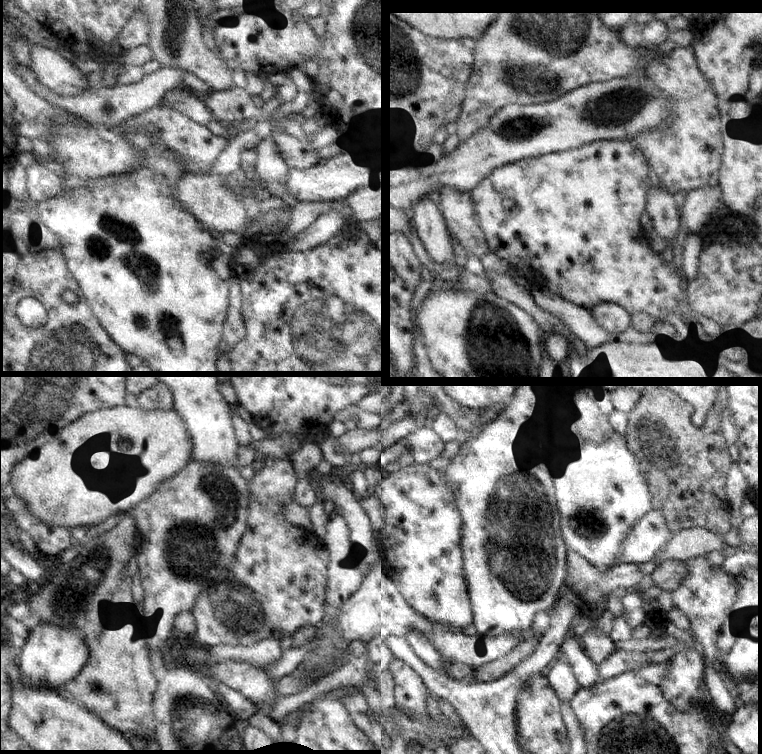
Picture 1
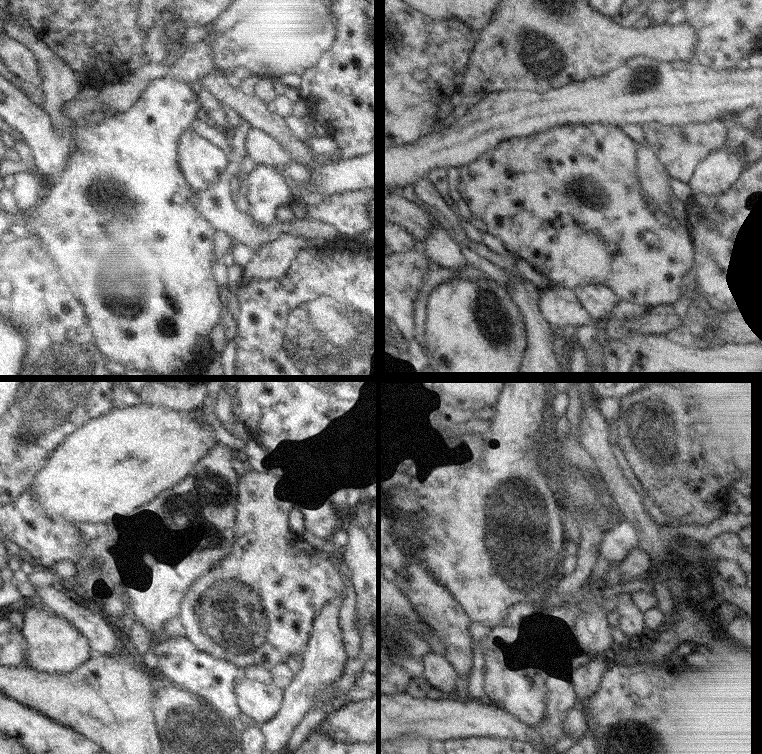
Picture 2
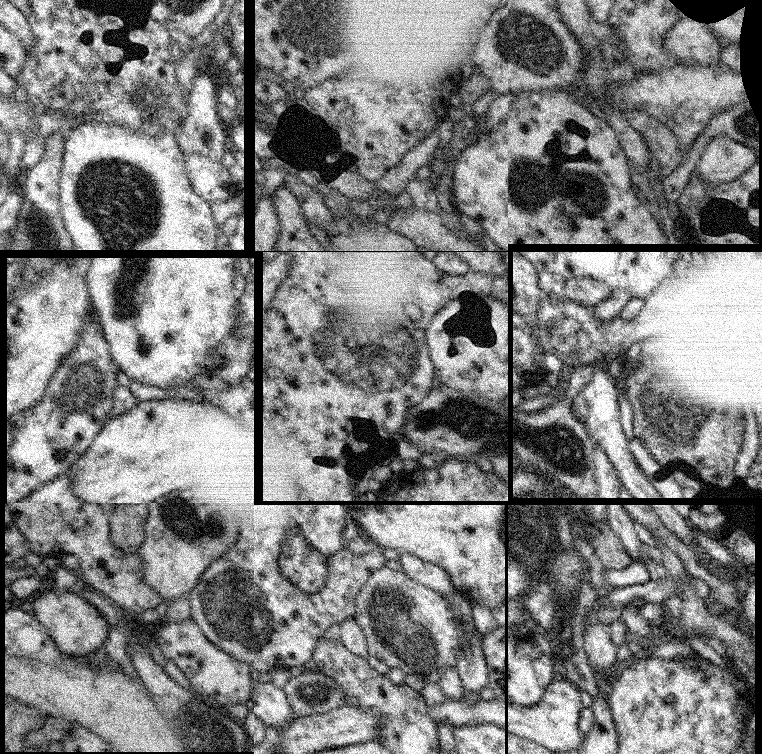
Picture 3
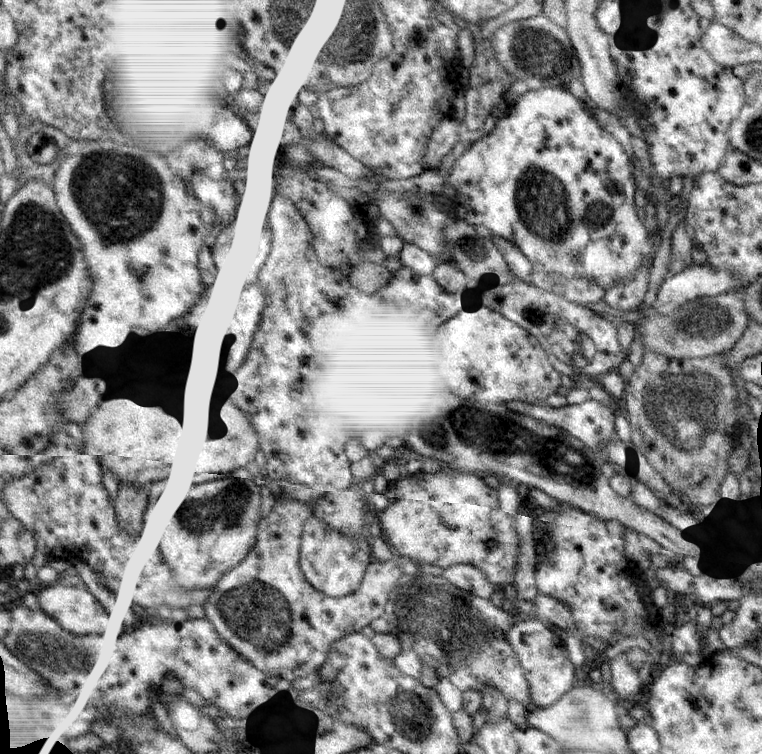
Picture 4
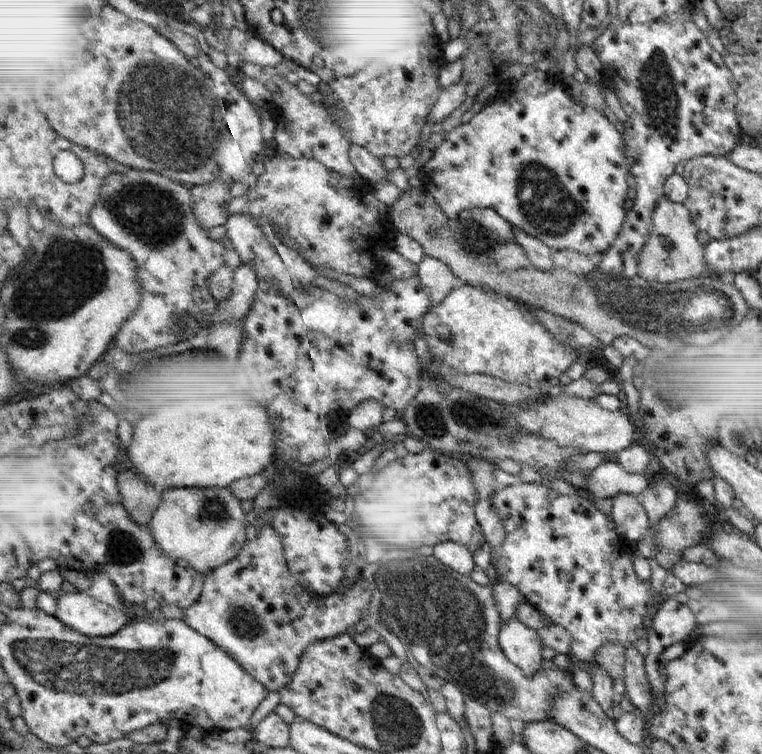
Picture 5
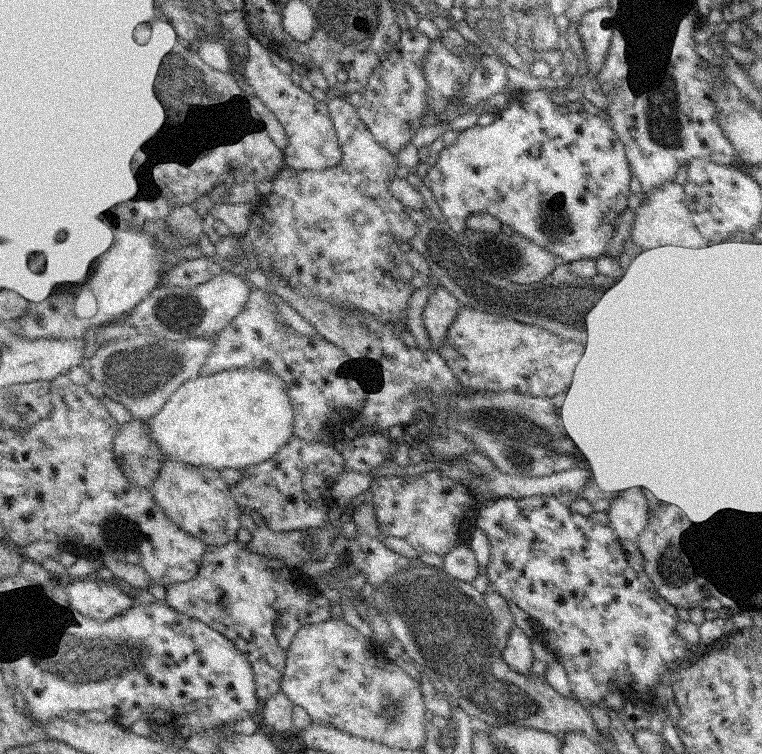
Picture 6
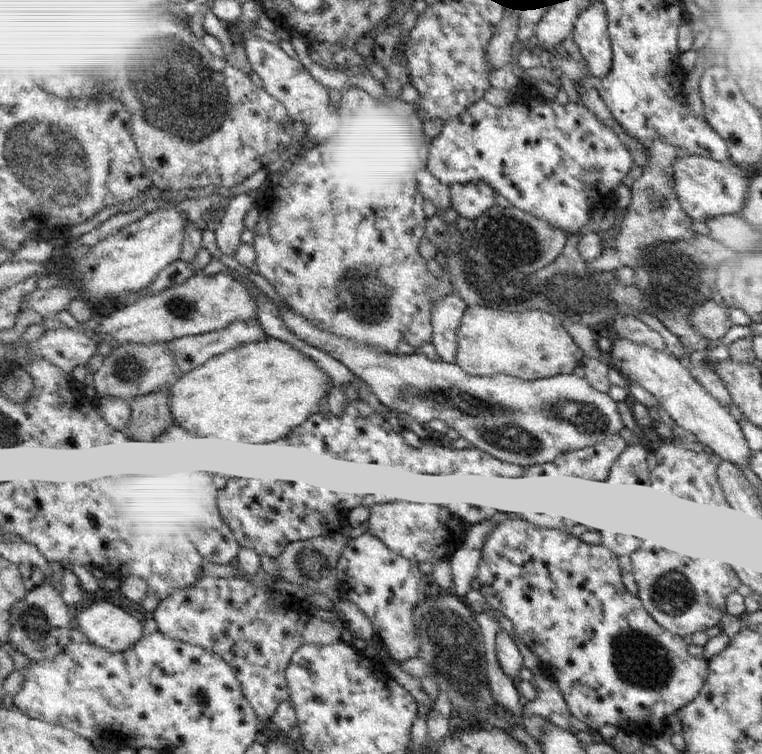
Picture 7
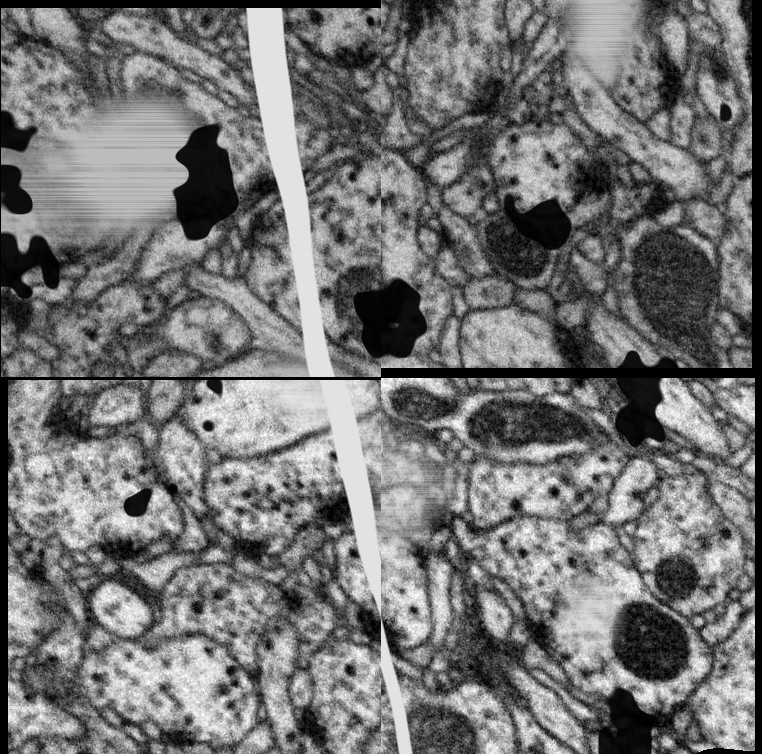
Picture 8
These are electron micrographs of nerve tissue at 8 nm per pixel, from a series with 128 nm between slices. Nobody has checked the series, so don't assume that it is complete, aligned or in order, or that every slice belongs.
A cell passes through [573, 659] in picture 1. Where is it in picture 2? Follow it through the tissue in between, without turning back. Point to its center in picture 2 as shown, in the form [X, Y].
[586, 678]

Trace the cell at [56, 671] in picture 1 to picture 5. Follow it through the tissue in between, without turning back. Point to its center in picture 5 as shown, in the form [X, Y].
[79, 612]

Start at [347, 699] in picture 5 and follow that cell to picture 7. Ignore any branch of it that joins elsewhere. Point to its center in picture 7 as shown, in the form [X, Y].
[357, 718]

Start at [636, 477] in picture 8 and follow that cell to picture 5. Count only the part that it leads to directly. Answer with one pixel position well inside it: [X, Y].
[631, 523]

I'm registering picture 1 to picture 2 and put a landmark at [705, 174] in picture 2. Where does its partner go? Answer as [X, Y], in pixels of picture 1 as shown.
[709, 191]

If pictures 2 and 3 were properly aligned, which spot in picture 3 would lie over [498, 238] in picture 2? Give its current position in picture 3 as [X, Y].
[494, 242]

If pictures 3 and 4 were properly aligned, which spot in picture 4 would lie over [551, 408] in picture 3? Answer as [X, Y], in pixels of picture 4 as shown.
[552, 417]

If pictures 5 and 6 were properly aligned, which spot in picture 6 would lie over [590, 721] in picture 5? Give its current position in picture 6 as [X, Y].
[594, 733]

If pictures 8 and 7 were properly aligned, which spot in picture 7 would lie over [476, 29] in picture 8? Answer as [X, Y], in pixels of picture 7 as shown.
[475, 16]

